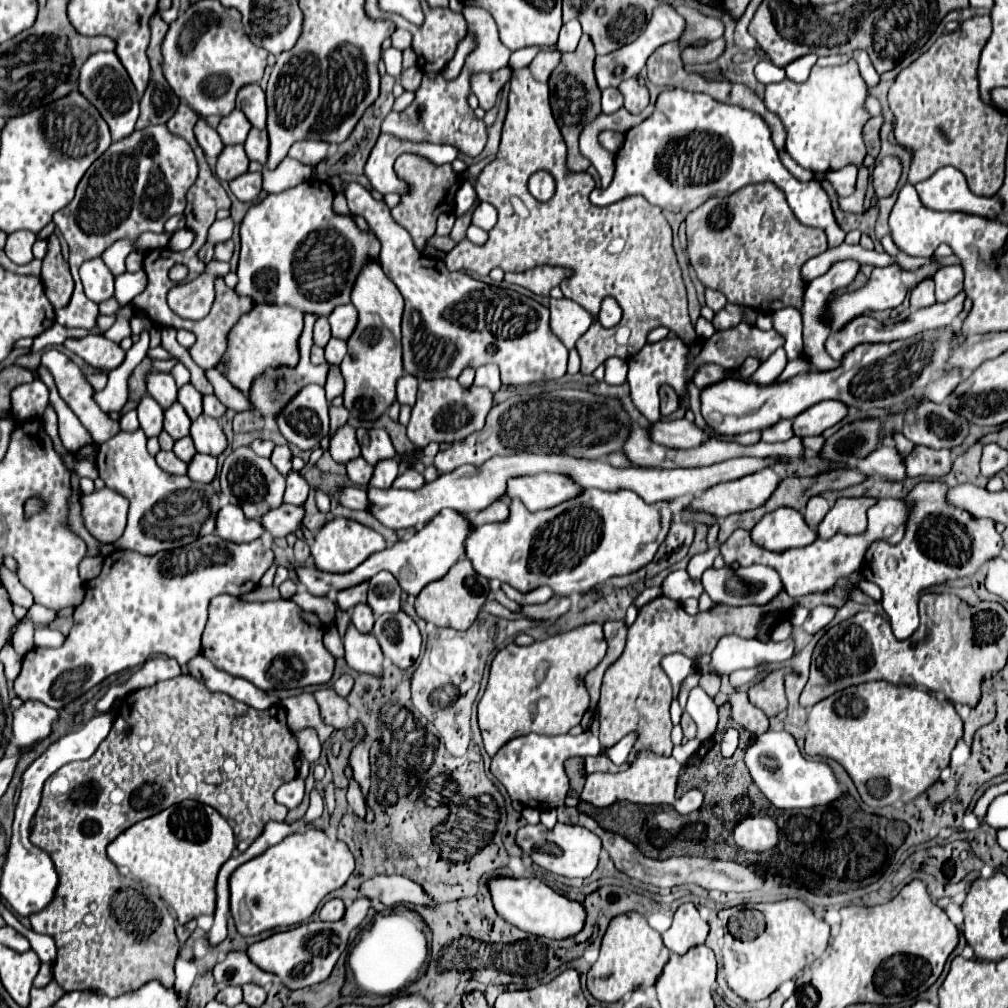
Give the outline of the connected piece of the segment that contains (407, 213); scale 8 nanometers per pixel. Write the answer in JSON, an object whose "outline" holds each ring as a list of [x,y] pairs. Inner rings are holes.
{"outline":[[[401,154],[395,162],[395,170],[397,170],[399,178],[409,182],[411,192],[401,196],[401,204],[391,210],[391,216],[393,216],[393,220],[397,220],[411,234],[415,246],[421,250],[427,244],[427,240],[435,234],[437,216],[443,214],[443,212],[453,210],[455,192],[457,192],[461,180],[459,180],[459,174],[455,174],[451,170],[451,164],[429,166],[429,162],[425,162],[423,158],[411,156],[411,154]]]}

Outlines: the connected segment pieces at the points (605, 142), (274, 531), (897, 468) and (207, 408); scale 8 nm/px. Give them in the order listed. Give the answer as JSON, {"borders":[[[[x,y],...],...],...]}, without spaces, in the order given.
{"borders":[[[[605,132],[605,134],[601,134],[601,146],[605,146],[613,154],[621,148],[621,142],[623,142],[621,132]]],[[[281,504],[277,510],[271,510],[269,514],[265,514],[265,518],[261,518],[265,530],[271,536],[287,536],[289,532],[295,532],[305,516],[305,508],[303,506],[293,506],[293,504]]],[[[881,446],[861,462],[857,468],[867,476],[881,476],[889,482],[899,482],[905,478],[905,462],[895,446]]],[[[209,394],[209,396],[203,396],[203,414],[209,414],[213,418],[219,418],[225,414],[225,406],[217,400],[215,394]]]]}

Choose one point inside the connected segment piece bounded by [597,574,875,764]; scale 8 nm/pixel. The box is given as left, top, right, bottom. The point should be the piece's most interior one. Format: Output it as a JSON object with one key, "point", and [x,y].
{"point":[635,696]}

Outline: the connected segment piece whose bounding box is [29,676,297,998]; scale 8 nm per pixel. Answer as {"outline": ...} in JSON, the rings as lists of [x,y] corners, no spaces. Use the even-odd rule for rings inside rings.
{"outline":[[[193,676],[163,680],[135,690],[123,698],[111,732],[99,744],[97,752],[89,760],[65,764],[53,776],[49,776],[29,836],[33,844],[51,856],[59,874],[59,884],[51,904],[39,914],[31,914],[29,920],[35,932],[49,934],[55,940],[57,960],[53,962],[53,978],[63,986],[65,992],[97,988],[113,998],[143,986],[153,978],[161,980],[163,986],[173,986],[173,964],[179,952],[175,918],[155,888],[147,890],[151,894],[149,900],[145,890],[139,892],[139,888],[121,880],[117,866],[107,858],[107,844],[135,822],[191,798],[213,806],[223,818],[233,820],[239,826],[237,850],[245,852],[257,840],[269,820],[285,820],[287,808],[273,802],[273,790],[297,776],[293,764],[295,754],[297,742],[285,722],[283,706],[271,706],[263,712],[253,710],[251,706],[245,706],[227,694],[209,692]],[[113,788],[123,790],[125,798],[121,804],[111,802]],[[87,914],[95,918],[93,926],[83,924],[83,916]]]}

